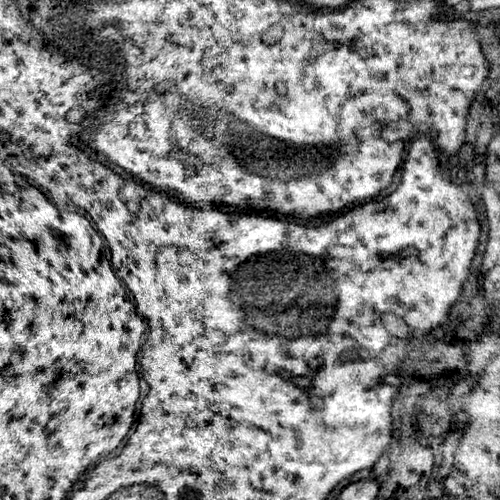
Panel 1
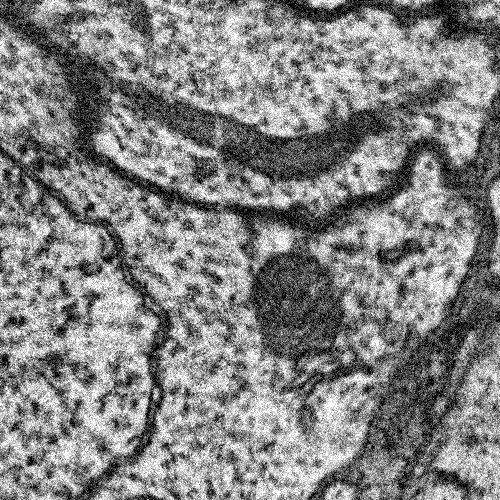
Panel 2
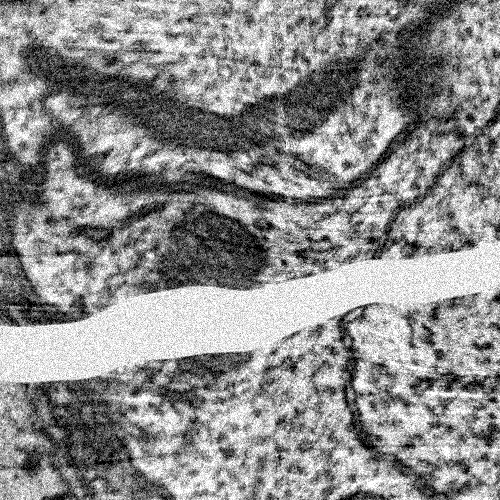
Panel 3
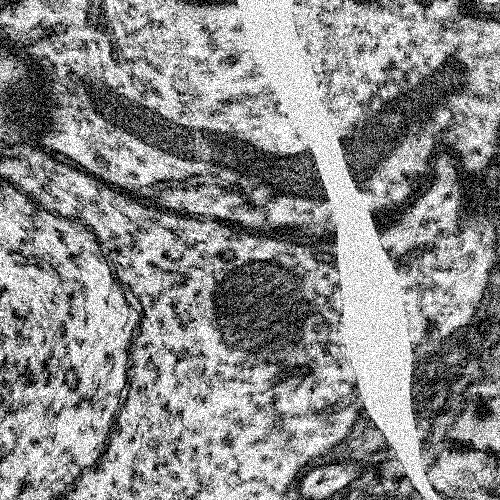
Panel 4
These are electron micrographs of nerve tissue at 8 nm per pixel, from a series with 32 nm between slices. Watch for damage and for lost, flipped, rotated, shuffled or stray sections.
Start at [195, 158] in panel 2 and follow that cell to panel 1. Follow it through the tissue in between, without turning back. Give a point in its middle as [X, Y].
[244, 99]

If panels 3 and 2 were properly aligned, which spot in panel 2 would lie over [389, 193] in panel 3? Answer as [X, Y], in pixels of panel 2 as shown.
[119, 208]

